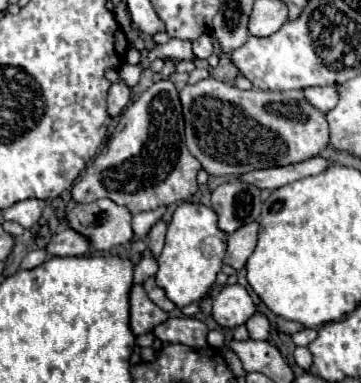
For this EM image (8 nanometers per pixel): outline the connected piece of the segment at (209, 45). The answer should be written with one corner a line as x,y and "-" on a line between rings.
209,34
193,40
193,54
195,58
209,58
213,52
213,40

